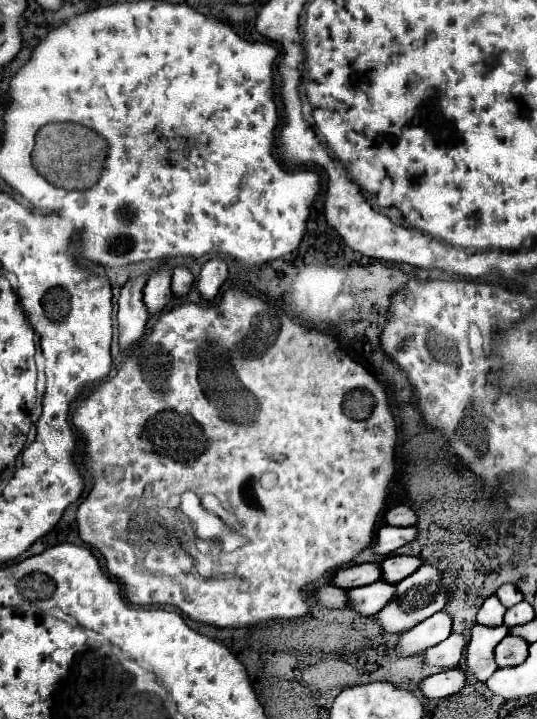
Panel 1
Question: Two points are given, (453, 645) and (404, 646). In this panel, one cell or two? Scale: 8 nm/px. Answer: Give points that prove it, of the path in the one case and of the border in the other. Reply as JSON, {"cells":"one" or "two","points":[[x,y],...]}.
{"cells":"two","points":[[423,653],[428,648],[436,646],[437,643],[443,642],[453,631]]}

